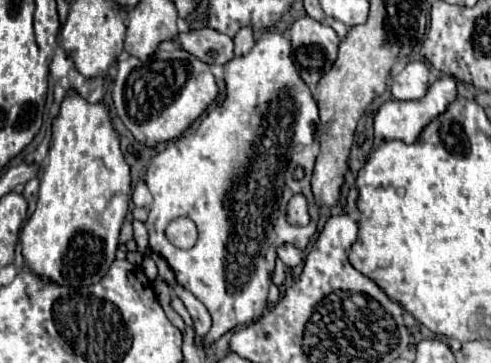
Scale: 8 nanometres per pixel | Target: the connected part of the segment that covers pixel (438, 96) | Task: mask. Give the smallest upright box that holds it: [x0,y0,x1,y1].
[375,76,457,144]

